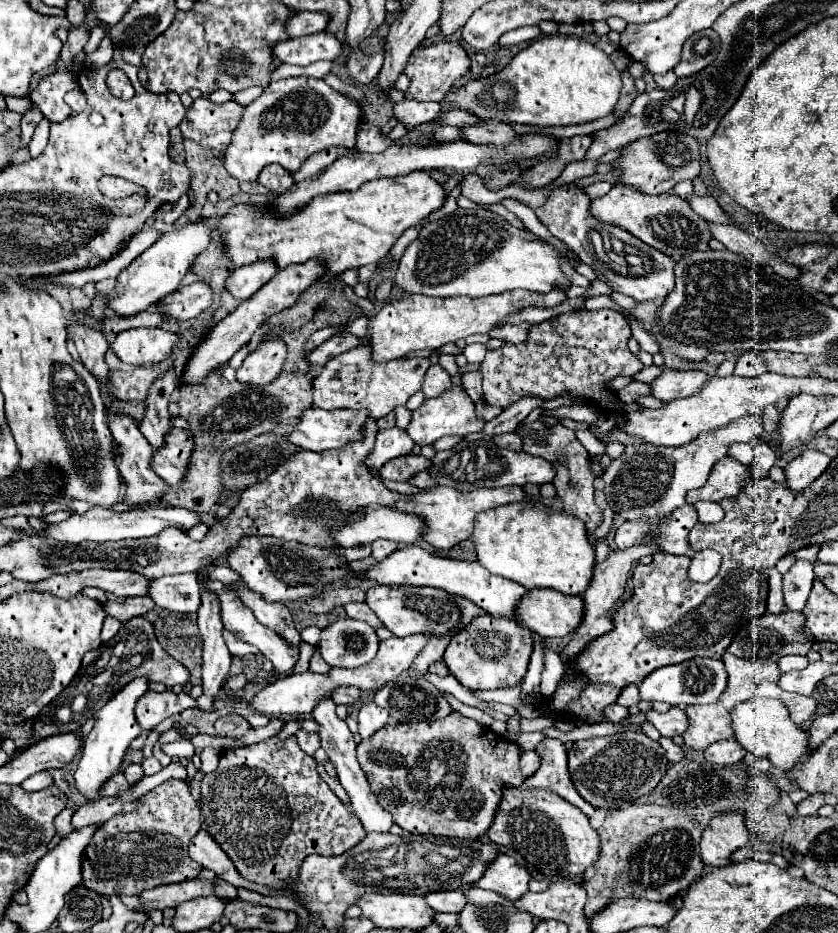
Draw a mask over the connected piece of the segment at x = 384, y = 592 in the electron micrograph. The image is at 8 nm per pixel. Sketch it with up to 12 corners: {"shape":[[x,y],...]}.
{"shape":[[374,586],[366,604],[396,636],[444,636],[462,612],[430,586]]}

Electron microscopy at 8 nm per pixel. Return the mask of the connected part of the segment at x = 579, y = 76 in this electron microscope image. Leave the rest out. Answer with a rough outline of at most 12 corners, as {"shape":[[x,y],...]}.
{"shape":[[542,36],[442,104],[486,122],[568,126],[614,112],[620,70]]}

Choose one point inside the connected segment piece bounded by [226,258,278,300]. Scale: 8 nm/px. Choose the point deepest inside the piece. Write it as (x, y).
(244, 281)

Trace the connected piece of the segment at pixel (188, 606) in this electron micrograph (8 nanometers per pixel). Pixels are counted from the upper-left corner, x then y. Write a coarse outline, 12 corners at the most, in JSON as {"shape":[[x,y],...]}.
{"shape":[[196,574],[162,576],[148,596],[166,610],[196,612]]}

